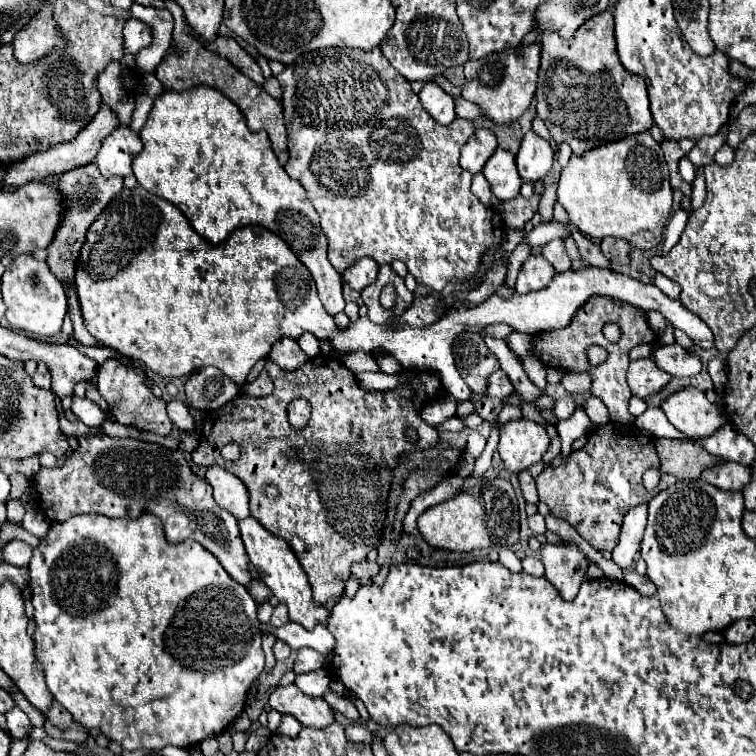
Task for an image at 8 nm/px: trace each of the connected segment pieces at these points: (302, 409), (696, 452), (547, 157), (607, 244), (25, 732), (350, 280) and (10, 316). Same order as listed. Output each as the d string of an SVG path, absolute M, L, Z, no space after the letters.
M297 399L289 405L287 414L291 426L300 429L308 423L311 414L311 406L306 400Z
M655 440L657 454L661 460L661 472L673 474L677 478L699 478L703 468L721 462L719 458L707 454L697 444L679 440Z
M529 130L523 136L521 148L515 154L517 170L525 182L535 182L543 178L553 164L553 150L547 140L537 136L533 130Z
M607 238L601 242L601 252L615 264L629 264L631 262L631 246L623 240L623 238L617 238L617 244L615 244L615 238Z
M15 706L15 708L13 708L11 712L7 712L5 716L7 716L7 730L9 730L9 734L11 734L15 740L27 740L29 734L31 734L31 730L33 730L27 714L25 714L21 708Z
M357 260L355 264L351 264L345 272L343 272L343 280L353 288L353 290L363 290L367 284L371 284L377 276L379 266L373 260Z
M31 254L17 256L1 276L1 292L7 306L5 318L13 330L25 330L35 336L53 336L61 332L67 314L67 298L61 282L47 268L47 262L35 260Z

